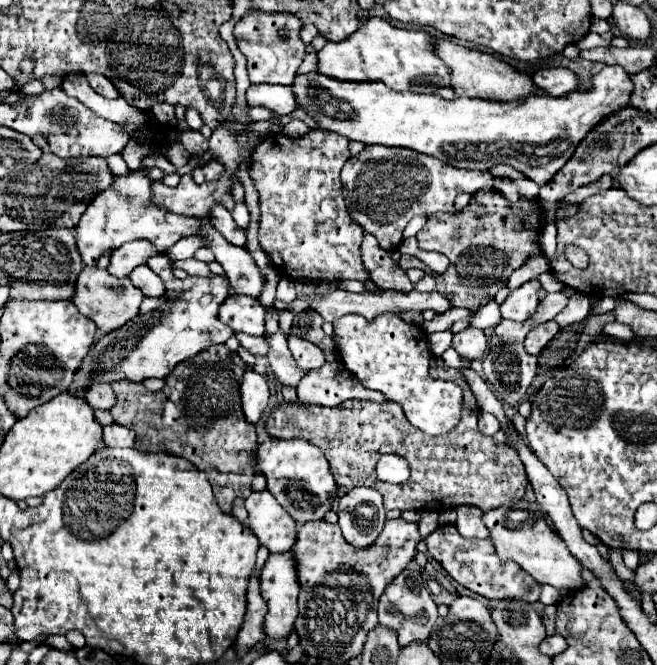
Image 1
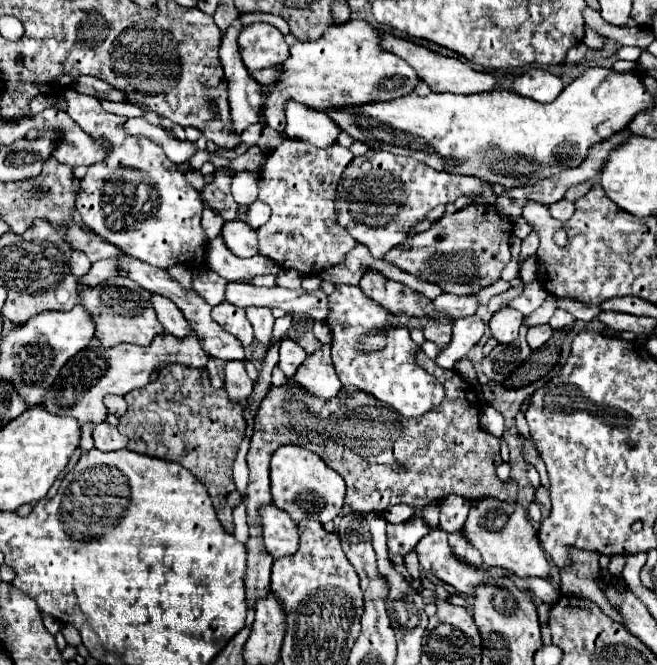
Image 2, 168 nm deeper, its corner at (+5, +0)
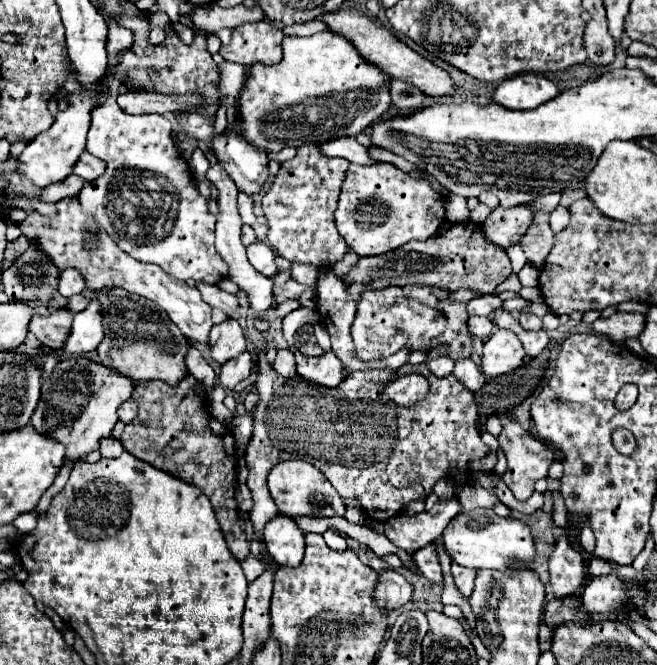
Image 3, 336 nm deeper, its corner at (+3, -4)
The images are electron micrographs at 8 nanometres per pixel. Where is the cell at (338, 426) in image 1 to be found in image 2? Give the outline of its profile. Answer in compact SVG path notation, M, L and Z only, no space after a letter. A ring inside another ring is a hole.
M417 352L417 364L423 370L431 370L431 374L455 374L453 378L443 376L443 386L447 392L445 410L429 412L423 420L405 420L401 418L391 406L379 404L371 394L359 392L357 388L343 388L341 394L333 400L317 400L311 394L307 394L301 386L297 386L293 380L287 382L287 386L275 388L267 392L265 400L261 402L257 416L255 416L255 434L251 438L251 448L247 454L249 464L249 486L247 486L247 524L249 524L249 540L247 540L247 574L245 574L245 588L247 588L247 602L255 604L255 600L267 596L269 592L269 576L271 576L271 564L273 558L267 554L263 540L261 540L261 520L259 520L259 506L271 502L269 492L269 458L271 454L283 446L283 444L299 444L307 450L319 454L329 468L339 472L347 484L345 504L351 506L351 510L359 512L385 512L389 506L395 504L409 504L415 510L423 510L427 504L443 500L449 494L463 496L467 500L481 500L481 498L497 498L503 502L517 502L517 490L519 484L509 478L507 482L501 482L497 478L497 466L503 462L499 454L499 440L483 432L479 428L479 400L473 390L473 386L465 386L463 378L455 370L443 370L433 360L425 356L425 352ZM293 398L299 398L299 404L303 406L303 414L293 420Z

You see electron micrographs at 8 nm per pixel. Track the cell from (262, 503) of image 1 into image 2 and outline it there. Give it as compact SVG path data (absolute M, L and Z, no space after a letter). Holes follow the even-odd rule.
M263 504L263 508L259 508L259 516L267 552L273 558L295 554L299 548L299 534L297 524L291 520L291 516L275 504Z

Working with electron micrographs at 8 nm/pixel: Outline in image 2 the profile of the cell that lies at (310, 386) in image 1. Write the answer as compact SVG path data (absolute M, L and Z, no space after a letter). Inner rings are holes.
M329 344L321 346L315 354L307 356L307 360L295 372L293 380L315 398L321 400L335 398L341 392L343 384L335 372L335 366L331 364Z

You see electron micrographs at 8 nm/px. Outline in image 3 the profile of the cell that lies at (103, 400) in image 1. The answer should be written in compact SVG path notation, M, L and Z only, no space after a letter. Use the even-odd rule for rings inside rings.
M135 400L123 402L121 408L119 408L119 420L123 420L125 424L129 424L135 416L137 416L137 404L135 404Z

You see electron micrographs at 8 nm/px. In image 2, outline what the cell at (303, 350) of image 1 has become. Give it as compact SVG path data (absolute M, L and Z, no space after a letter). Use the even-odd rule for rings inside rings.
M283 338L279 348L279 368L287 374L287 378L291 378L297 372L297 368L305 358L307 358L307 352L297 342Z

